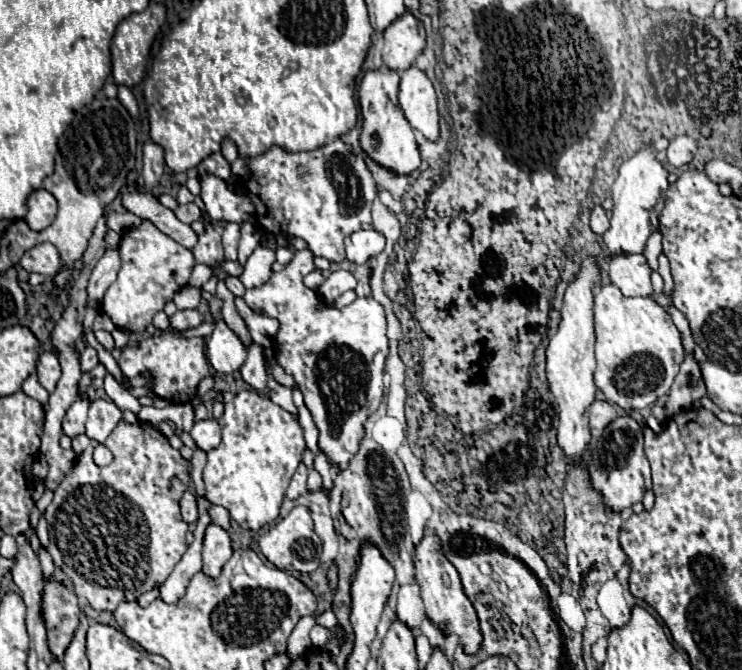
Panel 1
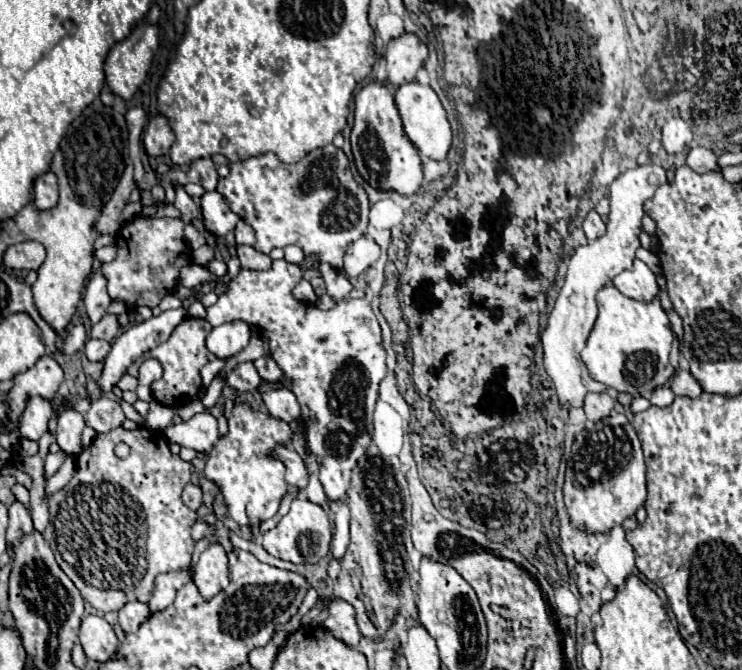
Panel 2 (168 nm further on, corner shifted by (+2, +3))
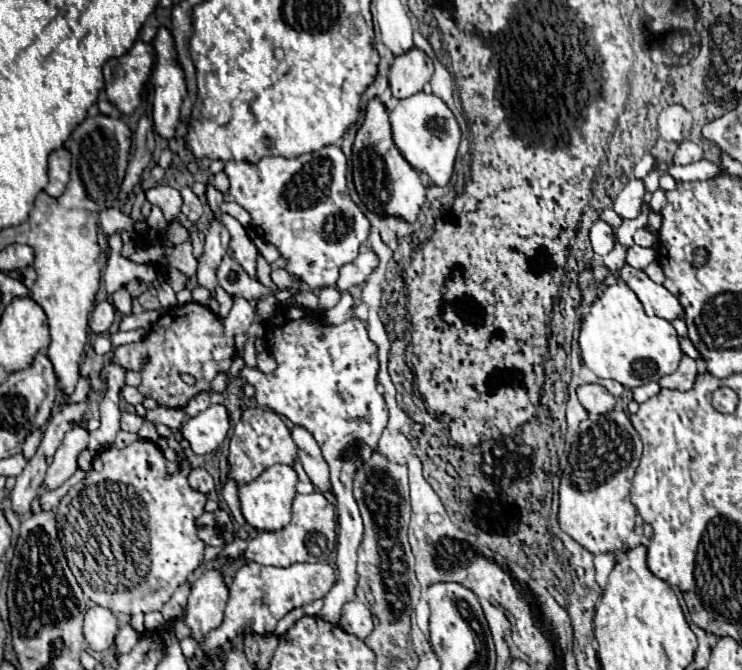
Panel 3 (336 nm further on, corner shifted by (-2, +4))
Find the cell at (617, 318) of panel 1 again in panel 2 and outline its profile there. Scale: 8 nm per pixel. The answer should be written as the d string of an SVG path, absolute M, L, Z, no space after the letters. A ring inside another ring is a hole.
M606 285L598 293L598 319L582 349L582 361L594 381L622 393L650 397L650 393L666 385L678 369L680 351L672 345L674 331L658 299L640 303L624 297L614 285Z

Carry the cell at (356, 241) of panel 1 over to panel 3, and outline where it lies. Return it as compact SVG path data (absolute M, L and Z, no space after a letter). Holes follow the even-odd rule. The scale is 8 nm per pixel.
M362 248L360 254L356 256L356 260L352 260L350 264L344 264L340 268L340 278L336 282L338 290L344 292L344 290L348 290L348 288L352 288L356 284L364 284L370 278L370 274L374 272L376 266L378 266L376 254L372 250Z

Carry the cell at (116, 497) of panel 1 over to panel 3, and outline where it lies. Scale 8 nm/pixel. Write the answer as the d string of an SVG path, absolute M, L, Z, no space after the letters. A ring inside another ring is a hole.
M136 440L132 442L130 446L126 448L104 448L94 460L92 460L92 470L88 472L88 476L76 484L62 500L60 500L60 506L58 506L58 526L62 528L62 542L64 542L64 554L66 554L66 560L68 560L68 566L72 570L72 574L76 576L80 588L84 590L84 594L96 602L98 606L102 608L108 608L110 612L124 612L124 614L138 614L138 612L152 612L152 610L160 610L170 598L172 594L176 592L176 588L188 580L188 576L200 566L202 562L202 556L204 556L204 542L196 536L196 526L194 526L194 520L198 516L202 516L204 512L204 504L206 504L206 496L192 490L190 484L188 484L188 474L190 474L192 466L186 458L182 458L182 462L168 462L162 454L162 450L152 442L152 440ZM90 526L112 526L110 530L104 530L104 538L100 534L100 538L96 534L92 534L92 528Z

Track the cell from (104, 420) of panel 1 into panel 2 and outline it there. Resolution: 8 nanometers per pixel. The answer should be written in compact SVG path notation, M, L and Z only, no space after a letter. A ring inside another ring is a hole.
M100 397L92 401L92 407L86 419L88 419L88 425L98 433L106 433L116 427L122 427L122 423L126 421L120 403L108 397Z

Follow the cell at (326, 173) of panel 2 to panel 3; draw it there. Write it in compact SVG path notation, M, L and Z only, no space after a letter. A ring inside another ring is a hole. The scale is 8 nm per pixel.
M324 146L316 152L302 154L298 158L280 158L280 156L266 156L258 162L226 162L224 172L230 178L230 188L224 194L226 202L240 204L250 216L252 226L260 238L274 244L280 254L288 260L286 270L296 274L302 282L310 288L324 288L334 286L340 266L352 262L358 256L360 246L366 242L370 234L370 222L366 214L352 202L348 188L346 188L346 156L338 146Z

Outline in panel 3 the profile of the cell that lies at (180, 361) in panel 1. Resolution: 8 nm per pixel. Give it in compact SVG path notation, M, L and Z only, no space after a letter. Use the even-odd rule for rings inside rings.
M188 302L162 314L144 344L118 348L114 352L114 358L128 370L140 372L142 384L138 386L138 390L144 396L154 398L164 408L184 408L192 396L208 390L210 380L218 372L232 366L234 340L222 334L222 324L214 312L210 312L206 306ZM182 374L194 376L196 384L186 384L182 380Z

